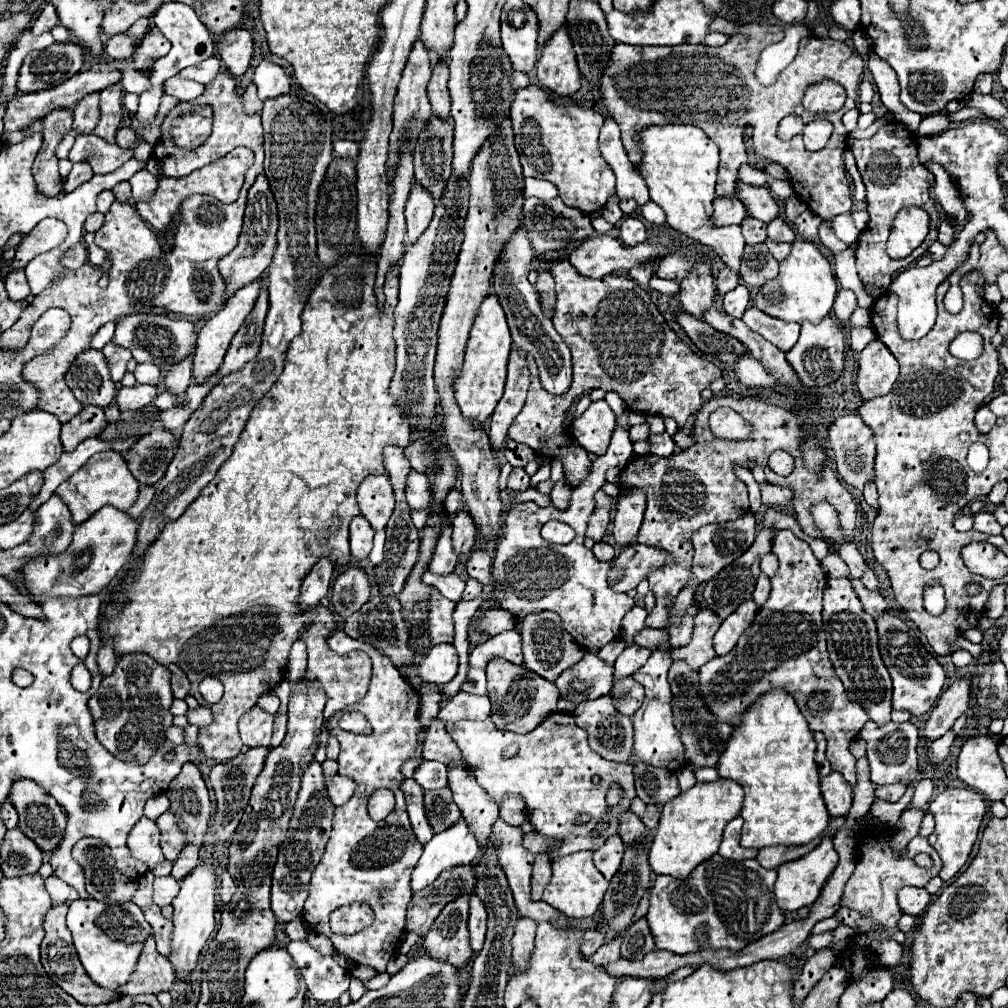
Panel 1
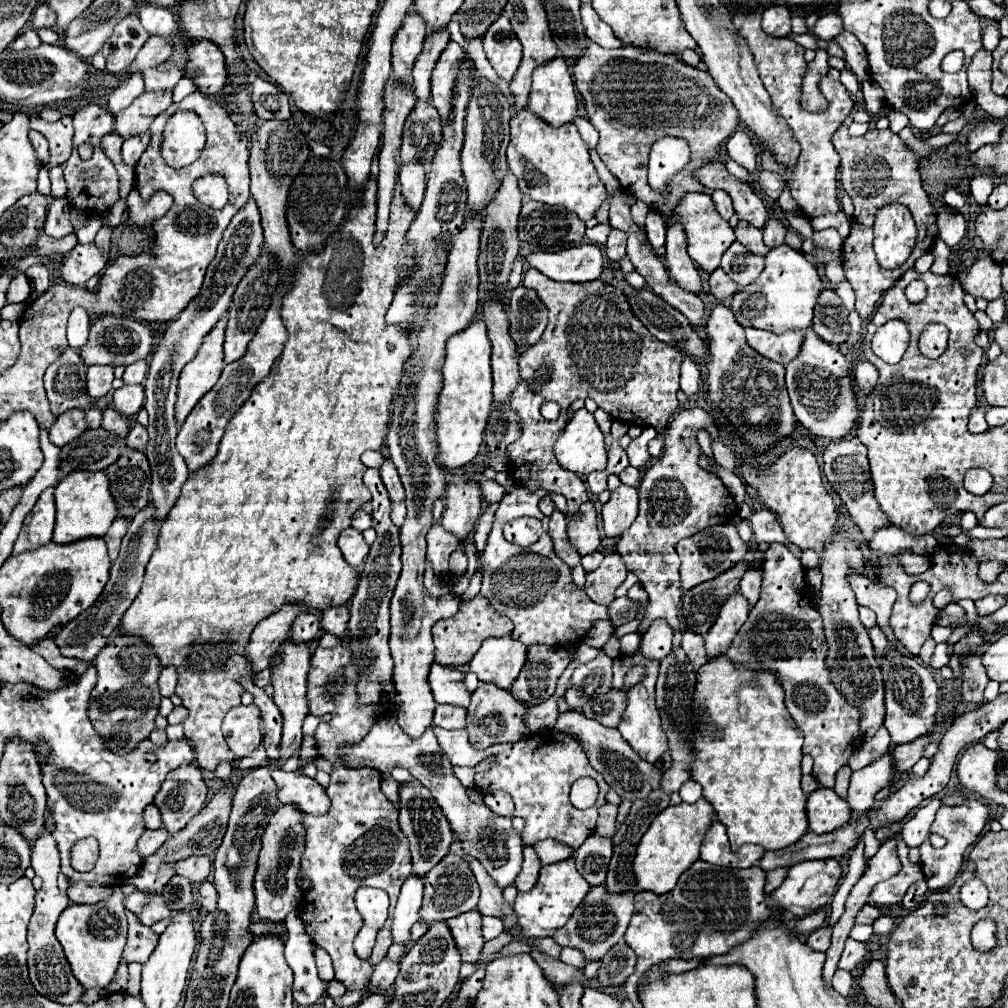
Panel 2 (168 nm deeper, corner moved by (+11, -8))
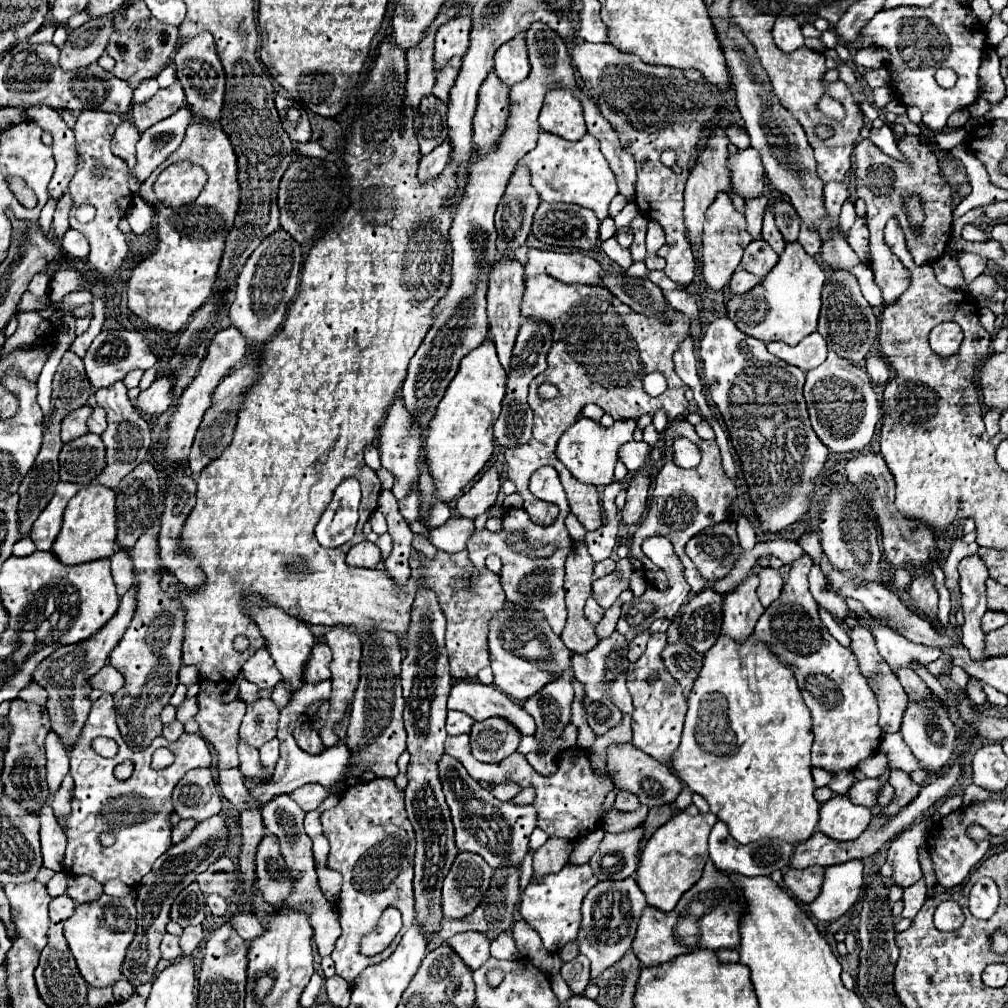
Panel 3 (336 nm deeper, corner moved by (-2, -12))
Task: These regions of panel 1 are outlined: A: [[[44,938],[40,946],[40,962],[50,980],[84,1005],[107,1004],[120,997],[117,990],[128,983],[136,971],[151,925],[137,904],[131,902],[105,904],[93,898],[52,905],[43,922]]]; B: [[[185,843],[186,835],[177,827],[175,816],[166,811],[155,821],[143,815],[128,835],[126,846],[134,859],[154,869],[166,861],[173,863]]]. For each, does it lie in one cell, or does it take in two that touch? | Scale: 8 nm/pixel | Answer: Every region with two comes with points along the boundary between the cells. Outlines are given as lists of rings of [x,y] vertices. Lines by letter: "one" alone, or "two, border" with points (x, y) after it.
A: two, border (68, 903), (65, 923), (84, 971), (98, 986), (116, 991)
B: two, border (155, 821), (154, 824), (159, 832), (159, 844), (166, 860)

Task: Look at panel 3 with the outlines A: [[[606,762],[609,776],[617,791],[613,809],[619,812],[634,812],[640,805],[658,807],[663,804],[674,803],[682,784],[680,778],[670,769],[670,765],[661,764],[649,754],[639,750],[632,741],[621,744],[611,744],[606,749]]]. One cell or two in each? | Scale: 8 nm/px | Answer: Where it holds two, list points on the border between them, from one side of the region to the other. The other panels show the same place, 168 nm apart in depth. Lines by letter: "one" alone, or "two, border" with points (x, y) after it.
A: two, border (617, 791), (619, 789), (631, 791), (640, 804)

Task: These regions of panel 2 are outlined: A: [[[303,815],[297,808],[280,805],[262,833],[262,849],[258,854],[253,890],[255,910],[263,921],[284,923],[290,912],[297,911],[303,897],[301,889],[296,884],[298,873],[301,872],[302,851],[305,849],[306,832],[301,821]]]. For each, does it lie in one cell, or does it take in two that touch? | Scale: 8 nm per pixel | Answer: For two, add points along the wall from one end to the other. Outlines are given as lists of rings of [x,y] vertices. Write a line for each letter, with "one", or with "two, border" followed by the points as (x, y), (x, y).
A: one

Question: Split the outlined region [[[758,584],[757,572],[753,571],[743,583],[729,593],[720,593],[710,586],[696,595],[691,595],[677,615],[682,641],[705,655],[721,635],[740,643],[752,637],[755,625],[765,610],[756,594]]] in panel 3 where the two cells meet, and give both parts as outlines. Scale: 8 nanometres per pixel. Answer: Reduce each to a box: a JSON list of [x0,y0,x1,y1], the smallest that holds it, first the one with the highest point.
[[722,571,765,643],[677,587,726,655]]

